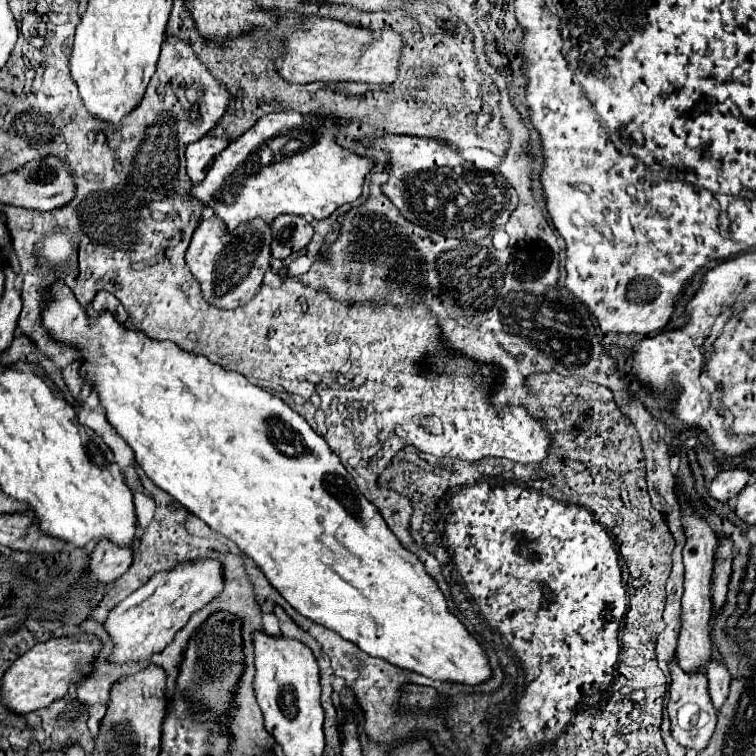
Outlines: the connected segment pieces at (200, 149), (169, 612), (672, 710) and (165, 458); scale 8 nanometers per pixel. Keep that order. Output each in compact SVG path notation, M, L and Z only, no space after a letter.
M205 135L203 139L191 143L187 147L187 173L193 183L201 183L205 179L205 173L209 165L213 163L213 157L229 145L229 137L209 137Z
M189 561L189 565L177 565L171 573L157 573L147 585L131 593L121 601L107 617L105 629L111 635L115 649L115 661L149 661L155 651L163 651L179 629L185 627L189 617L205 607L223 591L221 561Z
M675 657L673 661L669 661L669 671L671 671L671 691L669 691L667 711L671 717L671 733L675 741L679 741L683 747L701 751L709 743L717 723L717 715L715 715L711 697L707 693L707 677L703 673L685 673L677 665Z
M57 281L53 285L49 297L43 303L43 325L47 327L49 335L55 341L61 341L61 343L67 343L67 345L73 345L73 347L81 349L81 353L83 353L81 373L93 383L93 391L101 399L101 405L103 405L103 409L107 413L107 421L115 427L115 431L133 449L135 459L137 459L139 467L145 471L145 475L157 487L161 487L163 491L167 491L187 511L191 511L201 521L205 521L213 531L221 533L227 539L231 539L233 543L237 543L239 549L243 549L245 555L249 555L255 561L255 565L261 567L261 571L265 573L265 577L269 579L269 583L287 599L287 603L297 613L301 613L301 615L313 619L315 623L319 623L319 625L323 625L323 627L339 633L343 639L355 643L367 655L385 659L385 661L389 661L389 663L393 663L397 667L403 667L407 671L415 671L415 673L425 675L429 679L447 681L447 683L461 683L461 685L481 685L481 683L485 683L485 681L491 679L489 657L487 657L483 645L475 637L471 637L471 633L465 629L465 625L449 611L447 601L445 601L441 589L437 587L435 579L425 571L423 563L409 549L405 549L397 541L397 537L391 533L391 529L387 529L387 525L385 525L381 513L377 511L377 507L373 507L365 499L365 495L357 489L353 477L341 465L339 457L329 449L329 445L325 443L325 439L319 437L309 427L309 423L305 419L301 419L299 413L295 413L293 409L289 409L279 397L267 393L265 389L259 389L253 383L249 383L241 373L227 371L227 369L211 363L203 355L183 353L171 341L153 341L153 339L145 337L139 331L125 329L123 325L119 325L111 317L111 313L95 315L95 317L89 319L89 315L81 309L81 305L77 303L75 295L71 293L69 287L65 287L63 281Z

